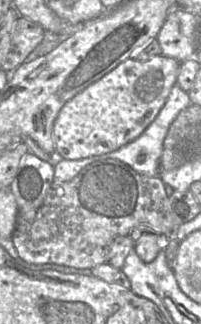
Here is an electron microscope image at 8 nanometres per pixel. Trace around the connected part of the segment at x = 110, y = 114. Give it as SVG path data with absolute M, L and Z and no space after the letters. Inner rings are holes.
M157 55L147 61L129 58L67 101L53 125L55 155L58 159L79 160L115 151L136 139L155 119L176 85L180 62Z

